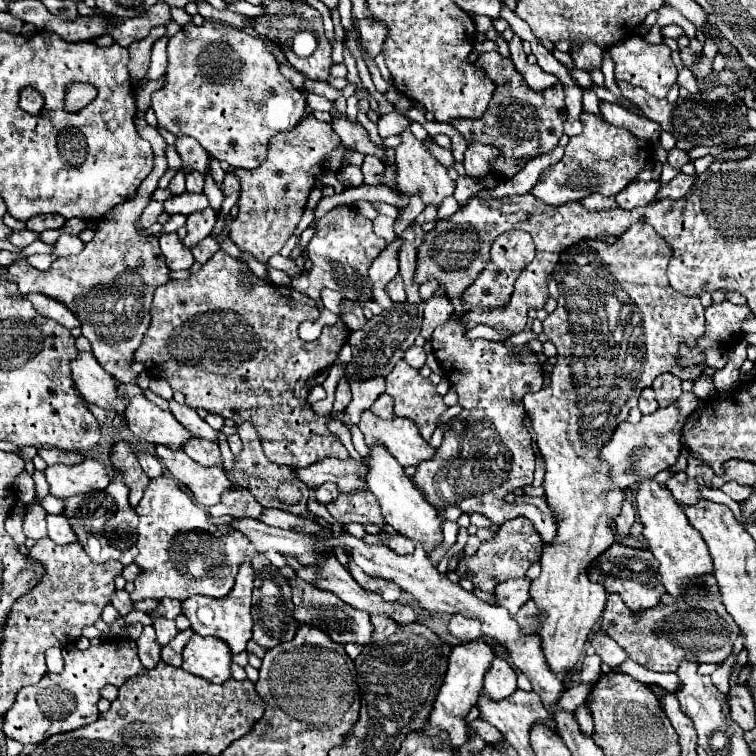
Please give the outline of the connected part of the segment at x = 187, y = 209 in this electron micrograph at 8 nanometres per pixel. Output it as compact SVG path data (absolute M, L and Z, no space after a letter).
M183 193L175 195L164 203L164 212L174 215L189 215L193 211L201 211L207 207L207 195L205 193Z

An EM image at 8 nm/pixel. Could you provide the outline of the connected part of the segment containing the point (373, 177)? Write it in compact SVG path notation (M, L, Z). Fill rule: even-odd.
M367 155L367 157L365 157L365 161L363 161L363 165L361 165L361 171L363 171L363 175L365 175L365 183L367 183L367 185L381 185L385 167L383 167L383 163L381 163L375 155Z

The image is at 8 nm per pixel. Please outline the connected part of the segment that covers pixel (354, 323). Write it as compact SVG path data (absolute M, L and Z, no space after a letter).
M355 307L353 311L341 311L341 319L345 321L345 325L349 323L349 327L351 329L363 329L363 325L367 323L367 319L365 319L365 315L363 315L363 309L359 309L359 307Z

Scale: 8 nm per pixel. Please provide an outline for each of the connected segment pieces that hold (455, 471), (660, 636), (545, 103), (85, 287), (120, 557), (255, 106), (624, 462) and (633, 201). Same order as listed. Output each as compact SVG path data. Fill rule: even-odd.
M451 317L443 325L439 325L433 331L433 353L439 359L445 377L451 381L451 387L459 395L459 403L469 411L471 417L465 419L465 423L457 421L443 437L443 443L431 461L423 461L417 465L415 475L411 477L415 487L421 491L421 495L437 509L447 509L449 505L459 507L463 513L481 513L489 517L495 525L503 525L509 519L515 517L527 517L541 539L545 543L551 543L555 537L555 519L551 515L551 509L547 507L545 497L517 497L515 503L507 503L505 495L515 491L517 487L525 487L533 483L533 469L535 469L535 453L531 449L531 433L525 427L527 411L523 407L523 395L539 391L543 387L543 369L537 365L537 359L529 349L517 347L509 349L499 341L487 341L487 339L465 339L465 329Z
M707 575L707 579L699 579L699 587L687 587L687 595L673 597L665 593L659 607L637 613L623 603L621 595L611 593L605 605L601 629L607 631L627 651L627 655L633 661L653 671L677 671L683 659L699 659L699 663L721 663L725 661L725 657L731 655L733 641L739 635L739 627L735 627L735 621L731 619L731 615L727 615L727 609L719 599L719 585L715 583L713 575Z
M497 51L491 53L481 53L475 65L497 85L493 99L487 107L487 113L477 119L477 121L463 121L457 119L453 125L455 129L471 141L481 141L481 143L491 143L505 151L501 159L493 163L493 175L499 179L509 179L517 173L515 161L521 157L537 157L541 153L549 153L561 139L563 135L563 123L567 119L567 107L565 107L565 87L561 83L549 87L545 93L535 93L525 79L515 71L511 59L501 57Z
M137 113L135 125L139 135L151 143L155 153L155 167L151 175L139 185L135 199L115 207L115 211L107 211L107 215L103 215L103 219L97 223L95 237L85 243L79 255L59 257L49 271L39 271L25 259L15 261L5 269L5 279L15 281L23 295L43 293L71 309L81 321L81 333L89 339L99 365L119 383L135 383L137 373L129 369L129 363L133 361L133 351L139 347L145 331L149 329L153 291L167 283L171 275L157 237L145 235L139 227L139 215L147 207L149 195L157 189L157 181L167 171L167 143L155 127L147 125L145 113Z
M113 469L113 479L105 491L91 491L91 495L79 497L73 509L65 507L63 515L67 517L71 529L75 531L79 543L83 545L85 553L91 557L93 563L105 563L109 559L115 559L123 565L133 563L137 555L135 527L139 523L139 517L135 509L129 505L127 495L129 491L123 473L119 469Z
M205 21L203 25L187 23L169 37L167 43L167 71L165 85L151 95L151 107L157 115L159 127L175 133L177 137L193 137L217 161L227 161L233 169L259 167L269 151L269 139L281 131L293 129L305 115L305 95L281 75L275 55L267 49L265 41L241 29L229 27L219 21Z
M683 391L681 397L671 403L669 407L659 407L655 413L651 415L643 415L639 423L621 423L615 431L615 435L611 437L611 441L603 447L601 457L611 465L611 477L613 483L621 489L637 483L639 479L647 479L647 477L655 477L659 471L669 469L671 465L675 465L677 457L679 457L679 449L681 449L681 439L679 439L679 431L683 427L683 421L695 411L695 407L699 405L699 399L695 397L695 393L691 391ZM639 447L647 447L647 451L643 451L635 461L633 461L633 471L631 469L631 455L635 449Z
M633 181L623 191L619 191L619 195L615 195L615 199L621 209L629 211L633 207L647 205L651 199L655 199L659 187L661 187L659 181Z

